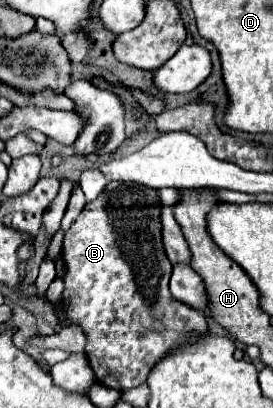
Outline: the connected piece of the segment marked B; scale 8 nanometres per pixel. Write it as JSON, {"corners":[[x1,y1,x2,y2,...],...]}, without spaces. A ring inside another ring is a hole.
{"corners":[[110,181,96,201,86,203,82,213,64,235,62,255,68,271,64,275,66,287,62,293,62,307,86,331,86,357,98,383,116,391,142,385,152,367,168,353,180,349,188,335,202,337,208,333,204,313,176,301,168,291,172,263,162,247,158,219,160,207,162,205,154,189,138,187,138,183]]}

